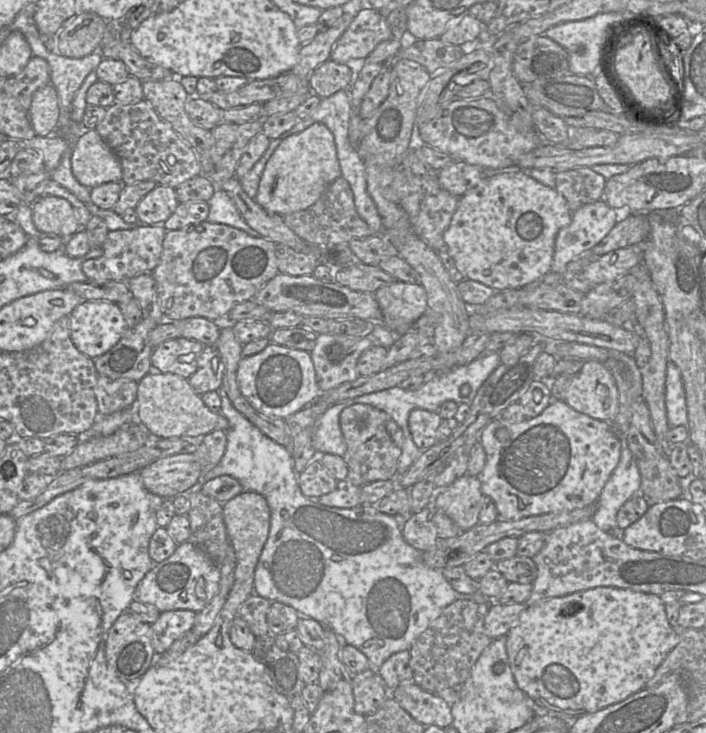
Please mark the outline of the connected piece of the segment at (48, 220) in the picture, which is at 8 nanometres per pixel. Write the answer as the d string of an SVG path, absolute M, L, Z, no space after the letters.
M38 197L31 204L37 230L69 238L81 230L72 205L59 197Z

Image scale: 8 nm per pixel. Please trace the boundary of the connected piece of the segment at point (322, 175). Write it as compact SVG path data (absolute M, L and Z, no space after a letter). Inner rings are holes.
M322 123L288 136L268 159L260 178L255 202L273 215L288 215L313 205L326 188L341 176L332 132Z

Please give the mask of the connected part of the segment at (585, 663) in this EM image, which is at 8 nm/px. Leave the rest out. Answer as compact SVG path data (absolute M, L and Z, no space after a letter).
M596 587L527 606L507 633L506 649L517 686L535 704L579 717L623 701L643 689L679 640L678 632L668 622L660 596L617 587Z

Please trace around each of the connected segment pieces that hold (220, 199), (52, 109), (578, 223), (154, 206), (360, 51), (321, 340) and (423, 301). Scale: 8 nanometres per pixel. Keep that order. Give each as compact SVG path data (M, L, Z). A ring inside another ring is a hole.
M215 191L207 203L209 205L207 222L224 224L242 230L250 236L260 236L244 221L234 202L225 191Z
M51 83L34 93L28 113L37 136L53 136L57 129L59 105L57 91Z
M602 199L582 205L555 239L551 271L563 275L567 264L597 245L618 222L618 212Z
M158 185L147 193L135 207L139 221L145 225L164 223L179 205L175 189Z
M372 8L362 9L334 44L330 59L340 64L350 59L365 59L390 37L390 26L384 14Z
M319 334L310 352L319 389L325 392L358 379L358 359L372 346L369 337Z
M396 280L375 293L382 323L396 335L411 330L427 310L427 294L419 283Z

